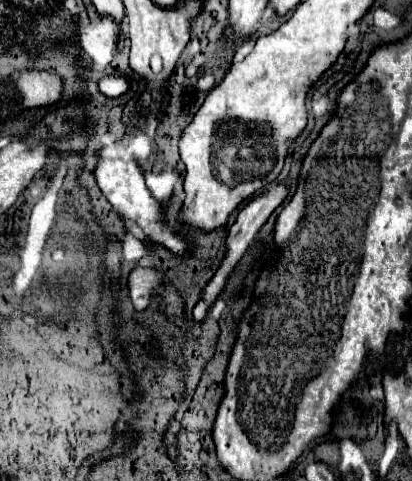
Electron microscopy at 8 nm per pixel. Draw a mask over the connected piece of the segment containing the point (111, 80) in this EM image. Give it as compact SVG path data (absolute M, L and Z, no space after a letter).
M125 74L103 76L103 78L99 78L97 86L99 86L99 92L103 96L107 96L107 98L119 98L119 96L123 96L123 94L127 94L131 90L129 78Z

